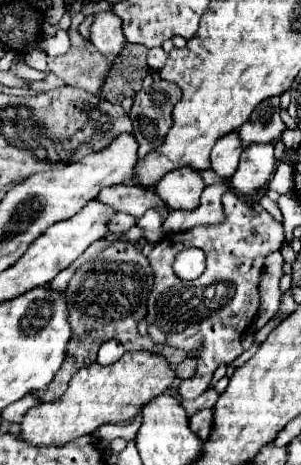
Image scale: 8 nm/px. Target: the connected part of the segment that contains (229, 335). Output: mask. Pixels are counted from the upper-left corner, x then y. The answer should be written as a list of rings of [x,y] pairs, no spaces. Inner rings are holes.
[[[226,192],[222,196],[222,204],[226,212],[226,222],[222,226],[196,226],[186,232],[166,234],[148,254],[156,274],[156,282],[148,298],[148,336],[158,344],[182,350],[200,348],[196,354],[196,374],[190,380],[184,380],[178,388],[186,400],[194,400],[208,388],[212,374],[220,364],[230,364],[244,352],[240,340],[258,314],[258,284],[264,258],[270,252],[280,250],[284,242],[282,224],[256,200],[242,198],[236,192]],[[192,246],[204,250],[206,270],[196,280],[182,280],[174,274],[172,264],[178,252]]]

